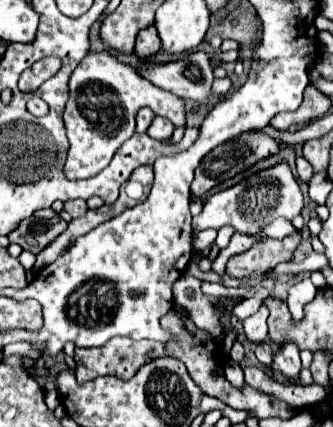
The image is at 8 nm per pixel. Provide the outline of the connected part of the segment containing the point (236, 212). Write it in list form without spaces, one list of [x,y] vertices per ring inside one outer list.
[[[281,163],[273,169],[261,171],[255,177],[249,177],[249,179],[241,181],[239,185],[235,185],[227,191],[209,195],[203,203],[203,211],[197,217],[193,217],[193,233],[203,231],[207,227],[219,229],[223,225],[233,225],[239,233],[255,235],[269,221],[273,221],[277,217],[291,219],[291,217],[299,215],[301,209],[303,209],[301,189],[299,189],[297,181],[293,179],[289,167],[285,163]]]

